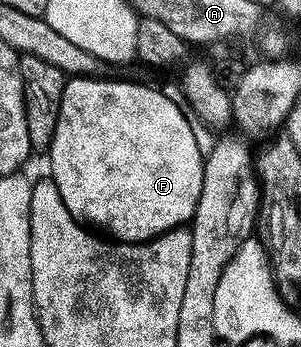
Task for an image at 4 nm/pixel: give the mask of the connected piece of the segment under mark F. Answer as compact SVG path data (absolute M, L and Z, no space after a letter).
M92 76L89 78L72 77L68 81L65 88L65 96L61 100L57 132L49 151L49 157L51 157L51 171L49 171L49 174L61 192L61 200L65 200L65 208L69 208L71 215L80 224L88 228L94 228L96 231L104 230L104 232L99 232L110 236L120 244L137 246L140 242L152 242L155 238L168 234L170 230L177 230L194 223L195 213L201 204L205 152L197 144L195 126L193 122L190 122L183 115L184 107L182 105L179 107L173 99L166 98L161 91L154 90L151 86L138 86L135 82L106 82L105 79L106 77L103 76Z

